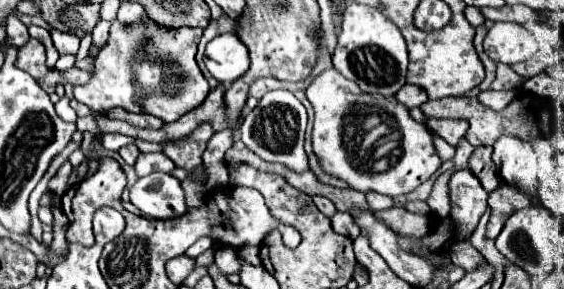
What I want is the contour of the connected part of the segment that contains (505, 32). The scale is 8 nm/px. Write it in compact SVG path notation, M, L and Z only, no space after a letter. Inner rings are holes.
M500 21L488 29L484 49L492 61L512 65L532 57L538 51L538 43L522 25Z

